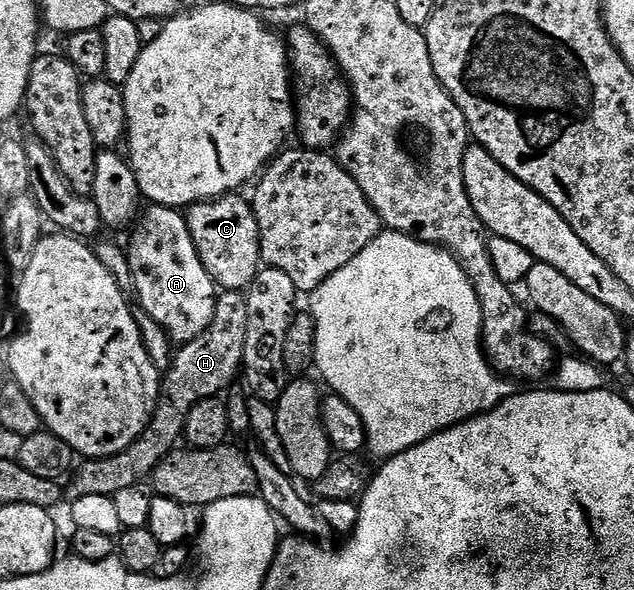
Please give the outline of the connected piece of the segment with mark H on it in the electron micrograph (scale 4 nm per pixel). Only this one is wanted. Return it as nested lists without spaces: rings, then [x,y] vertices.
[[[243,291],[218,292],[213,319],[208,327],[182,344],[172,354],[171,364],[161,375],[159,396],[147,428],[126,449],[104,459],[88,458],[71,483],[72,500],[86,495],[114,496],[129,487],[142,484],[166,455],[180,446],[183,429],[193,405],[222,396],[240,378],[245,353],[245,333],[249,333],[249,305]]]

